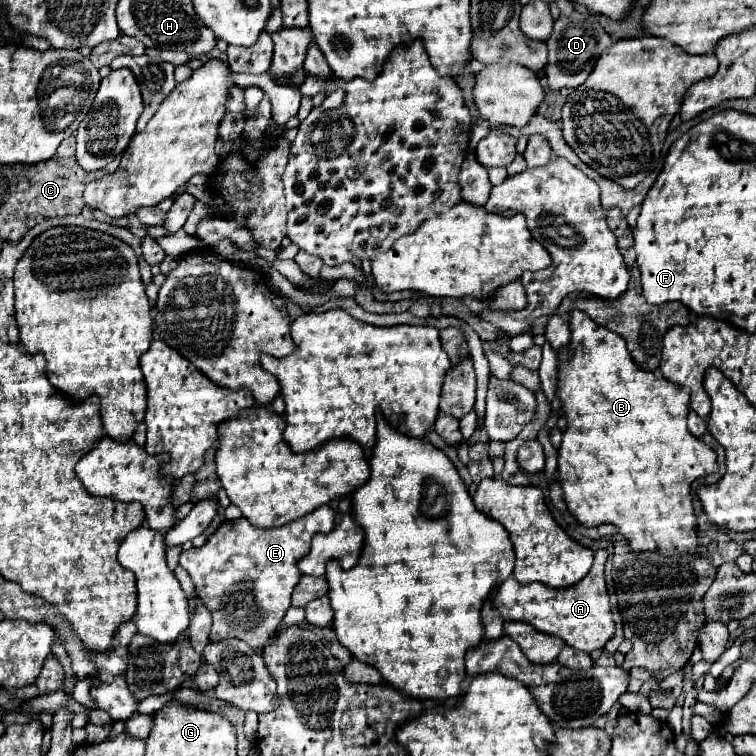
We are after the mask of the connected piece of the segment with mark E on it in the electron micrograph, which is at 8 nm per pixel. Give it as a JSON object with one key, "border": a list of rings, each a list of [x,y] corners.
{"border":[[[330,506],[316,508],[310,516],[302,520],[294,520],[294,524],[286,524],[282,528],[254,528],[246,518],[226,520],[202,548],[192,548],[182,552],[180,566],[190,574],[196,594],[204,600],[206,608],[212,614],[212,630],[210,642],[220,642],[226,638],[244,640],[252,650],[262,652],[268,642],[278,634],[282,618],[292,604],[292,592],[300,582],[302,572],[298,570],[298,562],[310,552],[310,540],[314,534],[328,534],[334,530],[334,510]]]}

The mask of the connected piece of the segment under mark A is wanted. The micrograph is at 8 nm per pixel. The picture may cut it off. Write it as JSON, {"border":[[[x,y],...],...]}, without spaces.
{"border":[[[598,550],[594,556],[592,570],[578,582],[578,586],[570,586],[566,590],[548,588],[544,584],[532,582],[532,584],[520,584],[514,576],[510,576],[496,592],[494,608],[504,616],[504,620],[522,620],[526,624],[532,624],[538,632],[552,634],[564,640],[564,644],[582,650],[582,652],[594,652],[604,650],[606,644],[614,638],[614,618],[612,618],[612,606],[606,590],[604,580],[604,564],[608,560],[606,550]]]}

